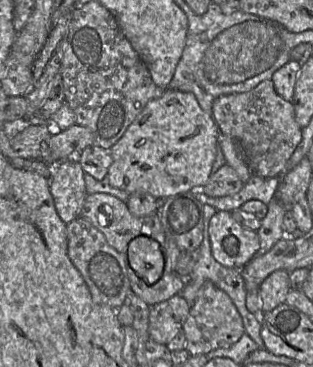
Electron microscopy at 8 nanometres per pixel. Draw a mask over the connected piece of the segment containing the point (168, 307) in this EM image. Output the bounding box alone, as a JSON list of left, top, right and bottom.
[148,295,190,343]

